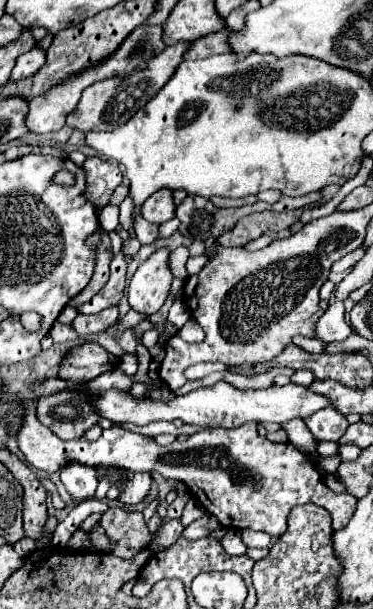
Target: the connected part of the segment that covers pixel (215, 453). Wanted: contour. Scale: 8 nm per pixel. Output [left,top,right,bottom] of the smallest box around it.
[17,395,357,537]

